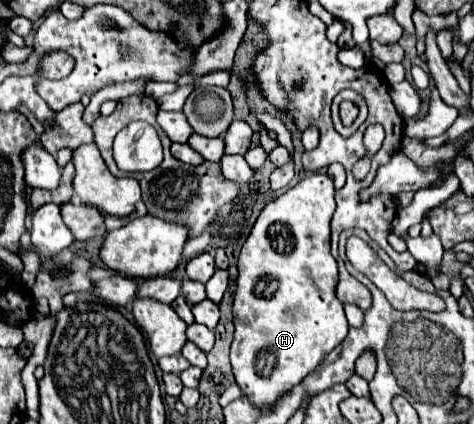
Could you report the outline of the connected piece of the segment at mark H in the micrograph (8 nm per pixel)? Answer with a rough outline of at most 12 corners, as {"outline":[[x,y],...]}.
{"outline":[[334,188],[268,202],[238,258],[236,384],[274,408],[344,340]]}

